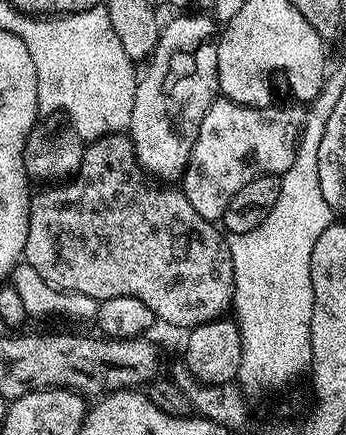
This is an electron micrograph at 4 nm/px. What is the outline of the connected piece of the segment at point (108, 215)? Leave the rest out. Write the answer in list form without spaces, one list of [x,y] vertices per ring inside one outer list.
[[[112,132],[109,136],[100,136],[86,147],[83,162],[79,166],[77,175],[60,186],[45,186],[42,192],[34,191],[29,198],[29,221],[27,222],[27,240],[25,242],[24,263],[30,264],[37,274],[55,289],[63,292],[74,292],[86,295],[97,301],[107,298],[139,298],[156,314],[163,325],[170,324],[173,328],[188,330],[199,326],[203,322],[211,322],[222,317],[233,302],[233,263],[229,253],[229,245],[222,229],[214,221],[204,220],[196,213],[191,202],[187,202],[185,193],[177,186],[162,186],[158,177],[146,171],[144,165],[137,160],[133,153],[133,142],[128,135]]]

